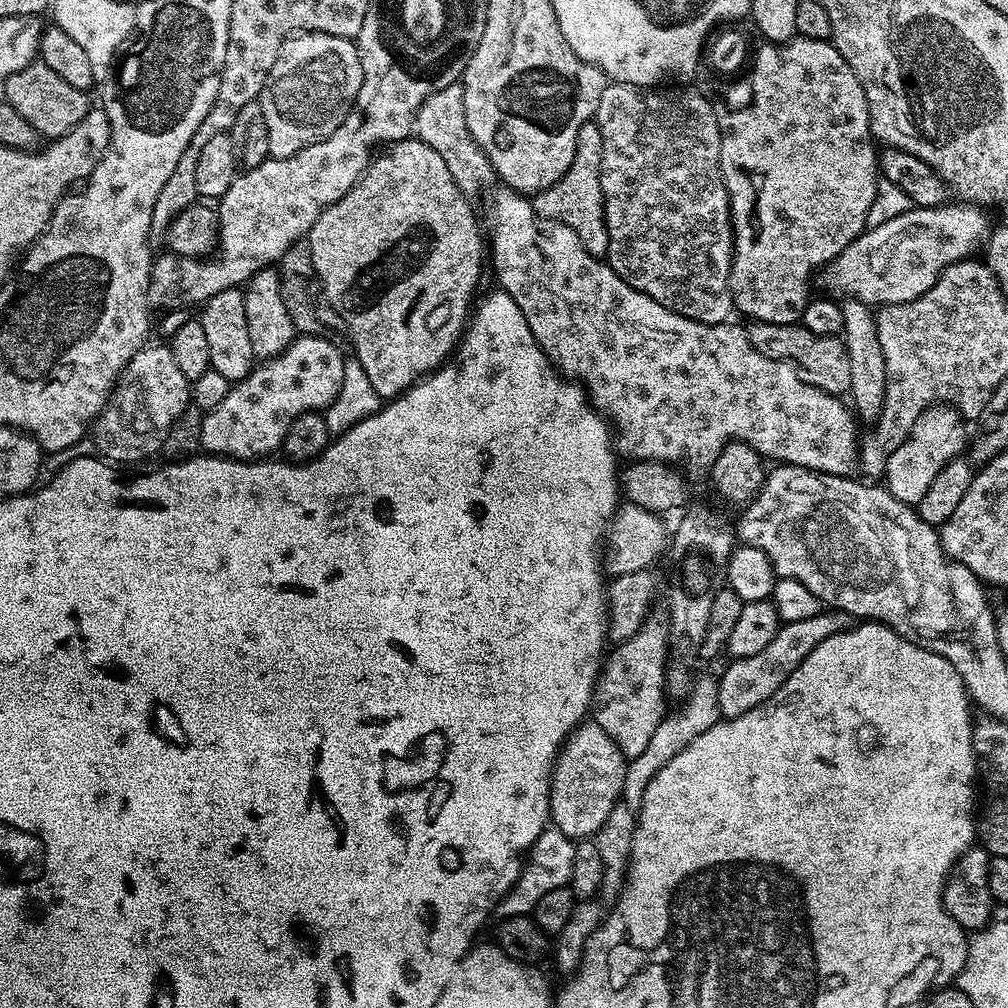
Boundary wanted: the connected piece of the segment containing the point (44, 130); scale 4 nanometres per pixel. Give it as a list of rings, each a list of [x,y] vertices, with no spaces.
[[[39,62],[27,64],[22,70],[10,74],[8,79],[3,81],[2,88],[3,99],[7,104],[14,106],[14,110],[18,110],[18,114],[22,114],[22,118],[26,118],[26,122],[34,126],[37,137],[48,136],[49,141],[74,130],[74,126],[78,126],[78,122],[82,122],[82,118],[86,118],[90,111],[88,92],[74,90],[74,86],[70,86],[63,78],[58,78],[58,74],[50,70],[50,66]]]

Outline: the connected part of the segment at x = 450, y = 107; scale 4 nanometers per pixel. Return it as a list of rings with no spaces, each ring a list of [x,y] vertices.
[[[457,82],[448,88],[432,92],[422,102],[422,106],[416,112],[414,125],[415,139],[426,142],[430,150],[434,150],[446,162],[446,170],[450,170],[450,178],[462,190],[462,194],[469,198],[487,193],[493,187],[497,174],[492,169],[492,163],[487,154],[474,142],[470,134],[470,126],[466,126],[466,102],[464,101],[464,85]]]

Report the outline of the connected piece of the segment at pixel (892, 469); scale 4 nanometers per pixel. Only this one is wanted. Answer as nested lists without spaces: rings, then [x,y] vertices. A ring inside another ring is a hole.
[[[938,404],[925,410],[914,424],[914,430],[910,430],[906,442],[902,442],[902,446],[890,454],[882,477],[888,492],[907,504],[919,504],[922,494],[930,490],[930,482],[938,478],[938,470],[957,459],[963,453],[960,452],[963,448],[965,451],[964,427],[966,424],[960,413],[949,405]]]

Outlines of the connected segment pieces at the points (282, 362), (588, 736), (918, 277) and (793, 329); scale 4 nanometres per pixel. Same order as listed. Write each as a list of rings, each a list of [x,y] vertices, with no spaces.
[[[303,334],[297,335],[296,339],[292,341],[292,345],[284,352],[279,352],[277,356],[273,356],[270,360],[257,363],[253,367],[252,373],[246,378],[235,381],[229,387],[226,398],[222,398],[222,402],[218,402],[218,406],[214,406],[214,410],[203,413],[200,421],[200,446],[205,453],[214,456],[227,456],[229,460],[258,460],[261,458],[271,457],[273,454],[279,453],[284,446],[284,439],[290,430],[290,422],[294,422],[294,418],[298,418],[298,414],[303,412],[320,412],[330,407],[336,398],[338,392],[342,387],[344,361],[346,359],[345,353],[340,353],[339,343],[327,340],[324,336],[306,336]]]
[[[585,719],[564,741],[556,756],[556,765],[552,767],[550,820],[554,827],[577,842],[595,837],[596,831],[604,825],[606,818],[610,818],[610,810],[614,810],[614,806],[621,803],[623,779],[626,778],[628,763],[622,750],[614,746],[614,738],[610,738],[610,734],[606,734],[606,730],[602,730],[596,720]]]
[[[945,202],[939,208],[910,207],[905,213],[884,222],[877,228],[868,228],[838,258],[824,265],[818,273],[818,284],[832,298],[857,300],[869,306],[901,304],[926,294],[938,282],[938,278],[951,264],[969,259],[976,247],[985,243],[990,232],[989,213],[985,209],[963,202]]]
[[[803,323],[747,325],[748,341],[766,358],[782,360],[796,369],[798,378],[810,386],[822,389],[829,396],[843,397],[850,386],[850,358],[840,336],[810,334]]]

